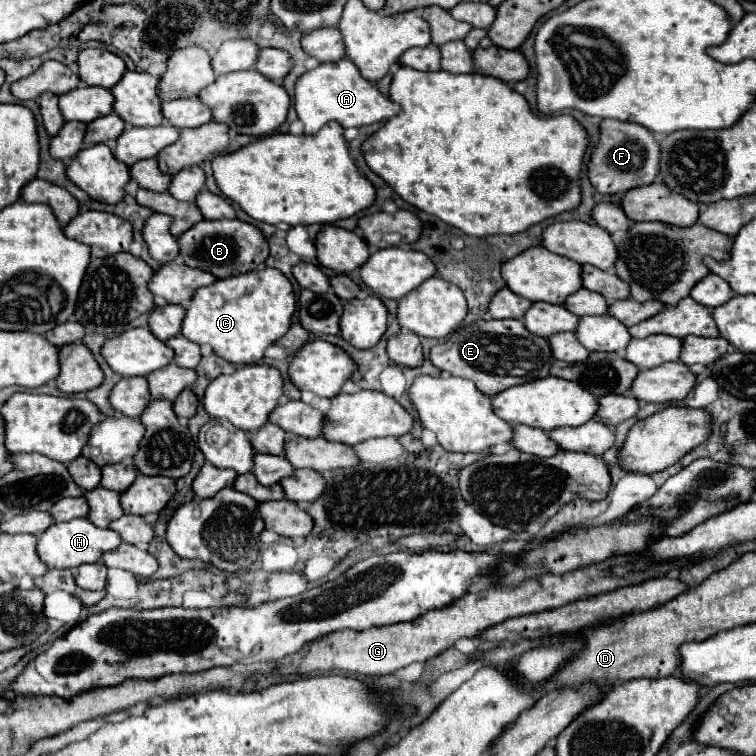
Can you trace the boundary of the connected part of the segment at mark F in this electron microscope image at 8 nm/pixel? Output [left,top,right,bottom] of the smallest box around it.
[586,120,660,196]

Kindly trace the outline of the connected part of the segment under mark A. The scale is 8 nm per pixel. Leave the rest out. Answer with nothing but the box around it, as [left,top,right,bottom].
[294,58,400,134]

